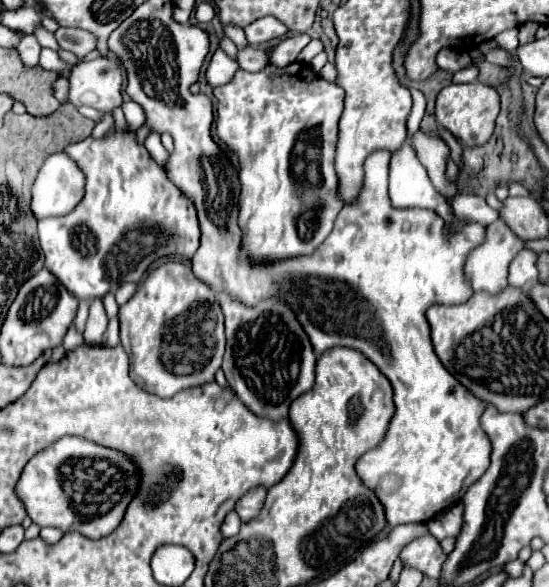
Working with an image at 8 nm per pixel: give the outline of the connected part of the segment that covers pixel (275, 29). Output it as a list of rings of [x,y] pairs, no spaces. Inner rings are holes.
[[[262,17],[254,23],[250,23],[244,31],[246,31],[246,39],[252,47],[258,47],[272,39],[280,39],[282,35],[288,33],[288,29],[276,17]]]

